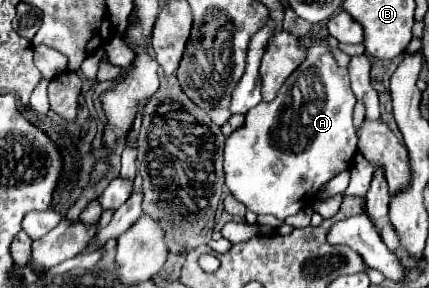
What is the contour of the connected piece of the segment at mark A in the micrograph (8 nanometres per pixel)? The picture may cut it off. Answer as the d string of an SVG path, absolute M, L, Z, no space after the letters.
M307 31L299 35L299 43L305 47L305 61L293 71L283 83L277 97L269 103L259 103L247 111L245 123L235 129L225 141L225 185L231 195L241 201L249 211L261 215L269 213L277 219L299 213L309 207L319 189L333 179L337 173L351 169L353 155L357 151L357 133L353 127L353 105L355 95L347 79L347 69L339 67L333 59L327 39L317 31Z

